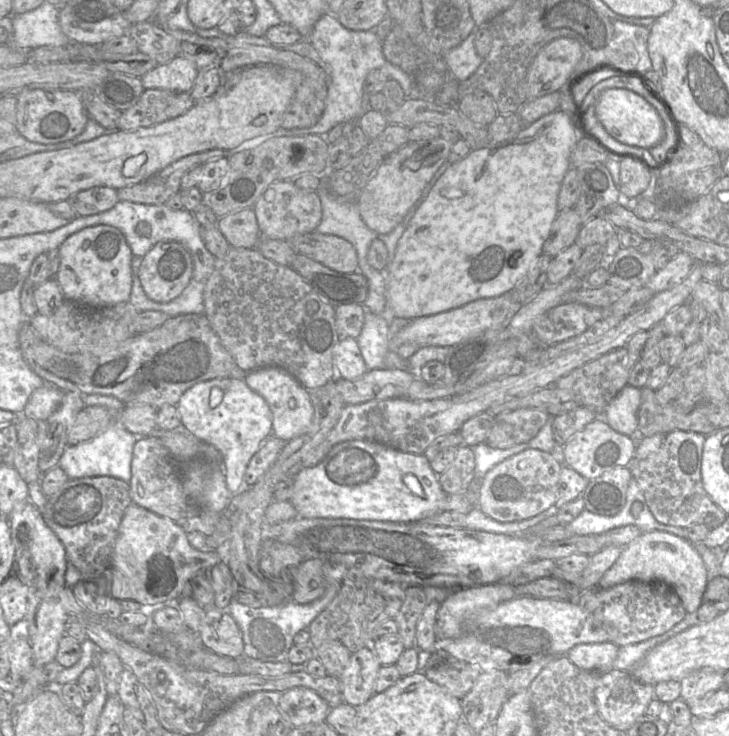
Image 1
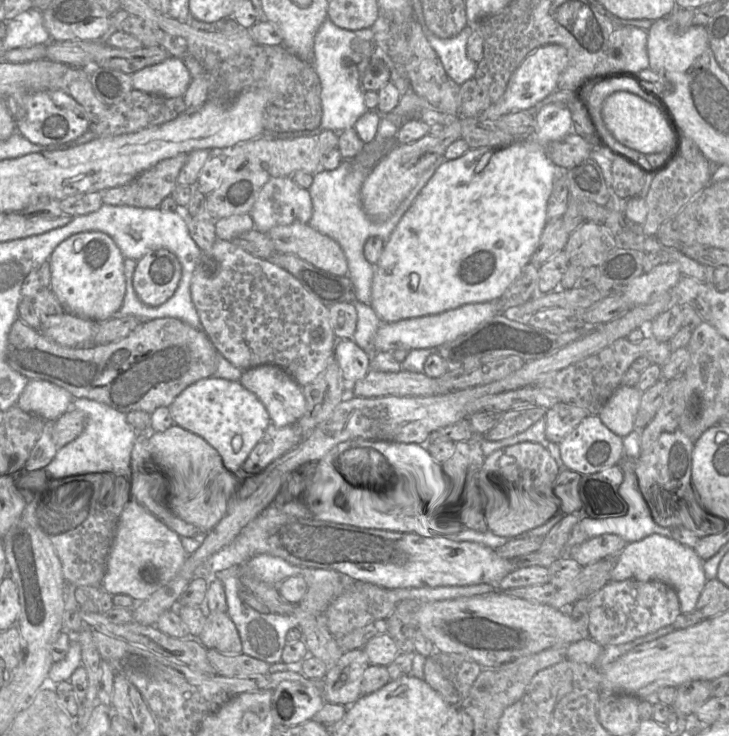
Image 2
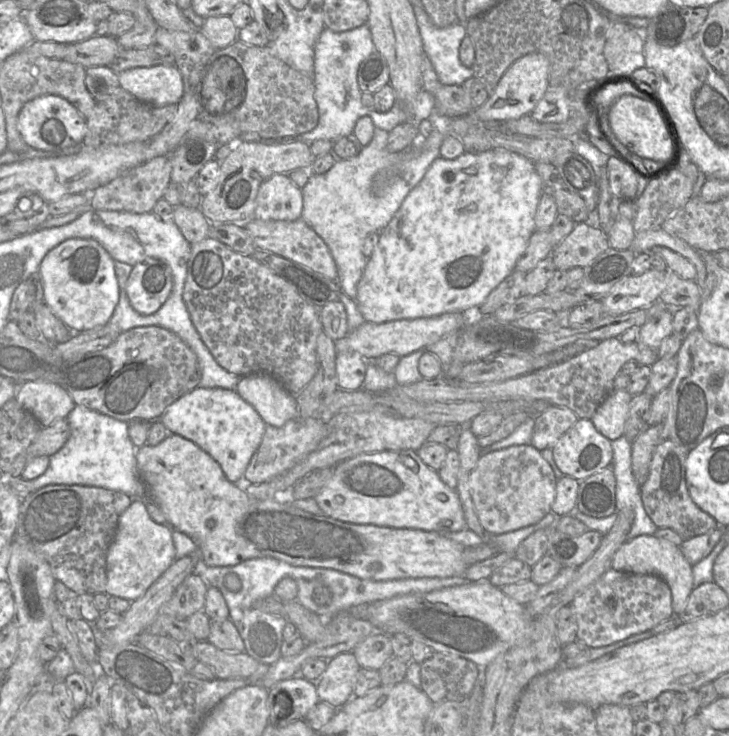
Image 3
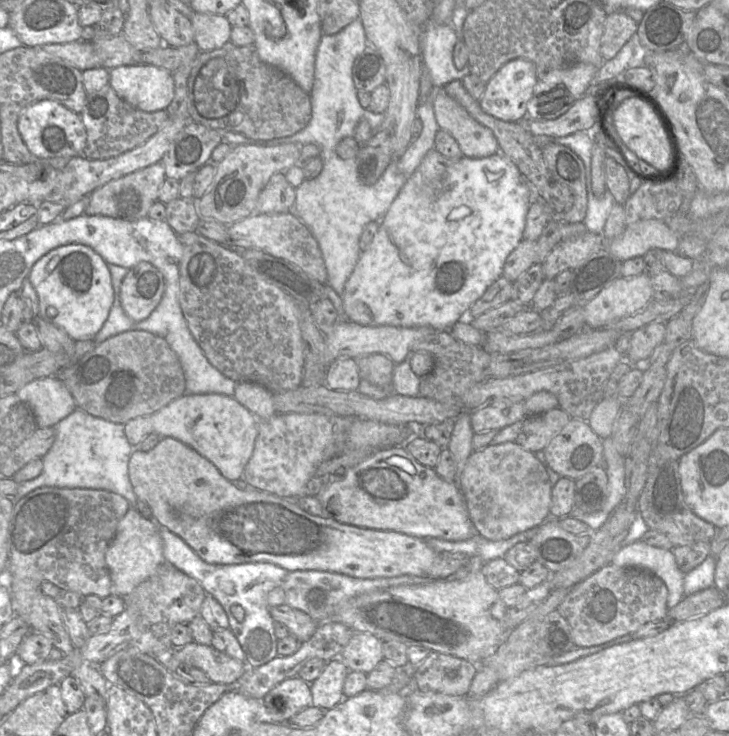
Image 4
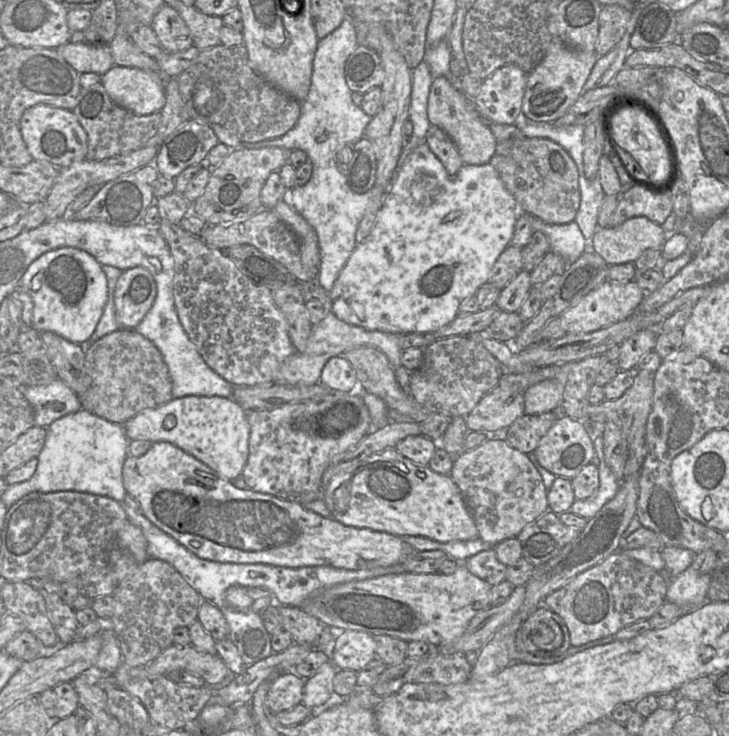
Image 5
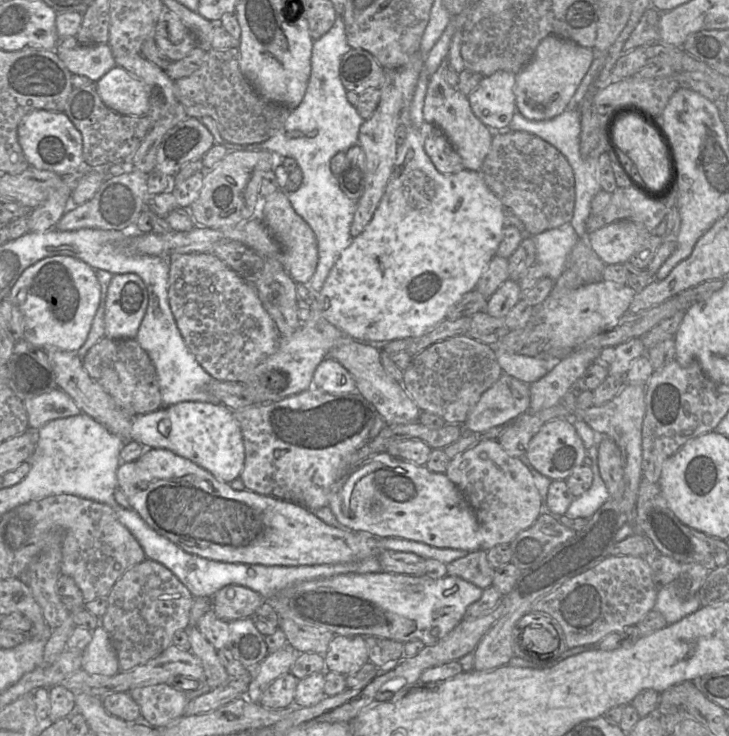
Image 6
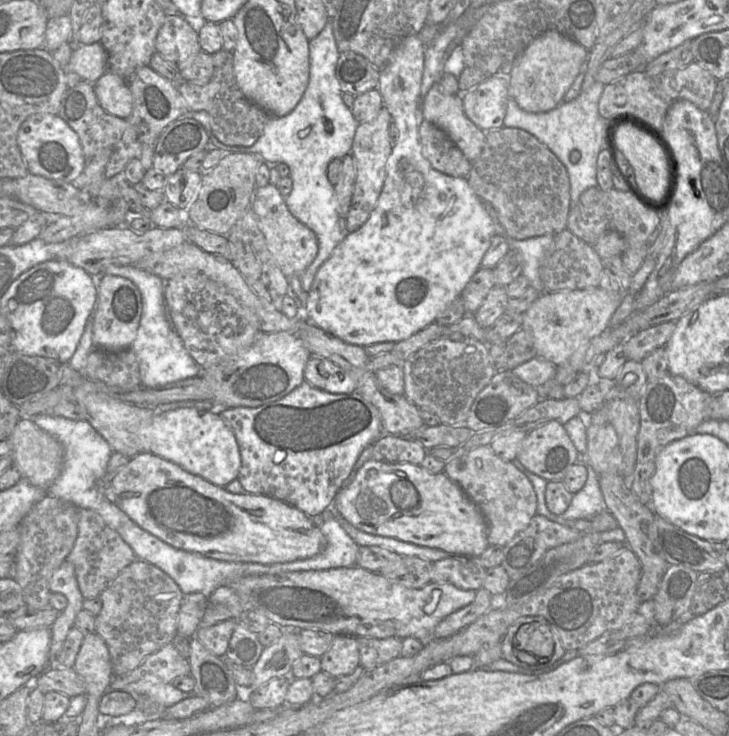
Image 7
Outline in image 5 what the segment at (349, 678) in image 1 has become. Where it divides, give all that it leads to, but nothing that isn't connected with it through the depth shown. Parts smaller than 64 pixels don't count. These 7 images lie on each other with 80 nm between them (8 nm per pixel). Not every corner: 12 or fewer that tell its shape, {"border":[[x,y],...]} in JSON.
{"border":[[327,662],[304,680],[301,704],[317,715],[336,702]]}

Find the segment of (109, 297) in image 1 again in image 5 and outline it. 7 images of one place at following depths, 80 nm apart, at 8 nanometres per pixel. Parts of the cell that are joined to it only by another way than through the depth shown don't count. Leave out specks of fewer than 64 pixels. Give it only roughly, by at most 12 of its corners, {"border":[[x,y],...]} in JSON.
{"border":[[64,247],[17,288],[32,328],[84,344],[108,297],[102,265]]}

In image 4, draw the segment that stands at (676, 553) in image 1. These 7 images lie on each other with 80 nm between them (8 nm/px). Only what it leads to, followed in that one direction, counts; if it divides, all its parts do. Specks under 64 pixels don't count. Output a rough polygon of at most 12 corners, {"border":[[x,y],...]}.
{"border":[[638,540],[611,563],[651,572],[667,587],[667,607],[683,598],[685,574],[673,554]]}

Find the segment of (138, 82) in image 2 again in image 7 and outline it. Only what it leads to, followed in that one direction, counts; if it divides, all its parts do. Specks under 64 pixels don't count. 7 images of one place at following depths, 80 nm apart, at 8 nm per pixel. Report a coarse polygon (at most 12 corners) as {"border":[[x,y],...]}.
{"border":[[106,71],[93,85],[106,112],[124,119],[133,97],[126,79]]}

